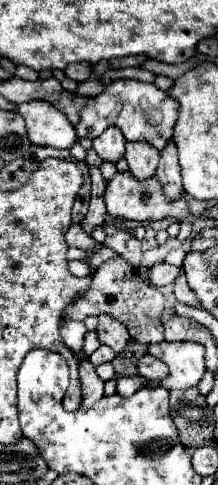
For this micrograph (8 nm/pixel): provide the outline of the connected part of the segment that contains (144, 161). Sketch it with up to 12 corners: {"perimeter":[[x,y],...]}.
{"perimeter":[[127,142],[125,158],[135,178],[157,170],[159,150]]}

